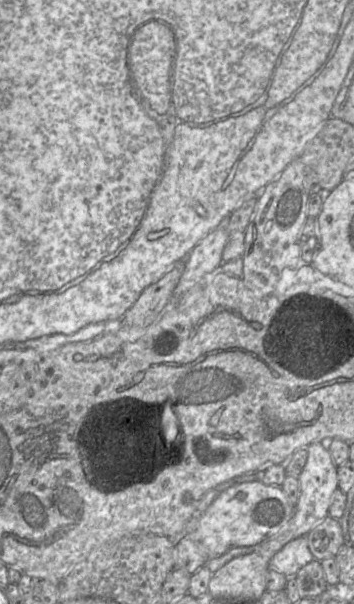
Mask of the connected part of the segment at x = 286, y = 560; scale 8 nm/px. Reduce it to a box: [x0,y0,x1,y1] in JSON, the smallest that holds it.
[269,536,314,577]

